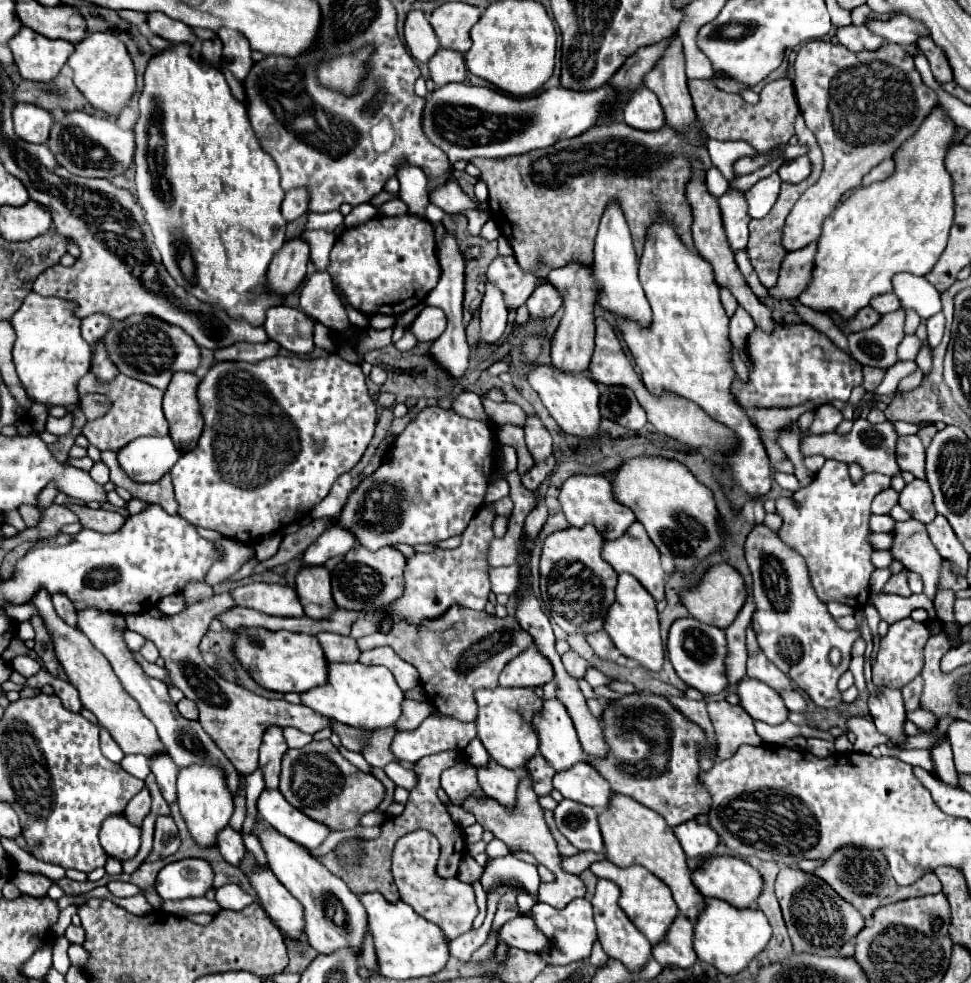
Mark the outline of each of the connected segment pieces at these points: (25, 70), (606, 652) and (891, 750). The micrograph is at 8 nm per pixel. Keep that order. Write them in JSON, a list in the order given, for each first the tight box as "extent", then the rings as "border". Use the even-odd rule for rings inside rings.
[{"extent":[8,27,74,83],"border":[[[22,27],[8,47],[14,53],[14,61],[20,75],[30,81],[50,83],[58,77],[62,65],[74,53],[74,45],[64,39],[48,39],[28,27]]]},{"extent":[586,631,614,659],"border":[[[606,631],[590,633],[590,635],[586,635],[586,641],[590,643],[590,647],[594,649],[594,653],[596,653],[600,659],[608,659],[608,657],[610,657],[610,651],[614,649],[614,643],[612,643],[612,639],[608,637]]]},{"extent":[878,744,934,774],"border":[[[886,744],[878,746],[883,756],[891,756],[900,759],[910,765],[916,765],[930,771],[934,774],[933,762],[930,755],[930,750],[927,749],[913,749],[901,750],[897,746],[888,747]]]}]

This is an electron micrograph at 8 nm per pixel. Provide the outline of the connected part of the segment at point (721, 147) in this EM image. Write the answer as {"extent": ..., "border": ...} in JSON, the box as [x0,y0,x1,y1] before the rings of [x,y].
{"extent":[706,139,756,181],"border":[[[708,139],[706,149],[710,153],[712,163],[722,171],[722,175],[732,181],[734,179],[734,161],[746,155],[756,155],[756,149],[750,147],[744,141],[718,141],[718,139]]]}

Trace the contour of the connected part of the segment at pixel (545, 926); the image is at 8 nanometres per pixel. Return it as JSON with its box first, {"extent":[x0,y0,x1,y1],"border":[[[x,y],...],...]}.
{"extent":[532,897,596,965],"border":[[[584,897],[570,901],[564,909],[554,909],[546,903],[536,903],[532,907],[532,919],[536,927],[550,939],[550,951],[538,951],[536,955],[548,965],[566,965],[590,957],[592,943],[596,941],[596,925],[592,917],[592,905]]]}

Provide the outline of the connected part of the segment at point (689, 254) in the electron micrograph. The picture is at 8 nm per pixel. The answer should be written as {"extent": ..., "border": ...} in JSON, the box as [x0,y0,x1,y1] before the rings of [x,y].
{"extent":[616,213,772,509],"border":[[[658,213],[648,227],[640,283],[652,307],[650,327],[638,327],[634,319],[616,319],[636,365],[640,367],[644,385],[652,393],[672,391],[700,405],[712,419],[730,427],[738,437],[738,451],[726,455],[728,469],[714,469],[714,475],[726,487],[726,493],[736,509],[742,509],[748,497],[762,497],[770,491],[772,469],[760,435],[748,415],[730,395],[730,383],[736,377],[728,341],[728,315],[722,307],[714,271],[694,247],[682,243],[676,225]]]}

